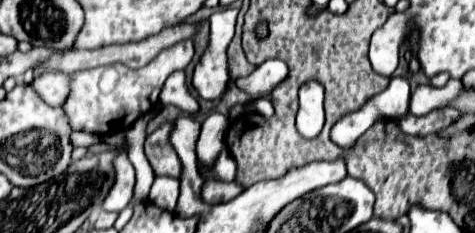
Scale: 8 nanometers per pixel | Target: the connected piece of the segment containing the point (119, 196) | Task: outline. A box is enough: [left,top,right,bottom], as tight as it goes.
[102,153,136,211]

